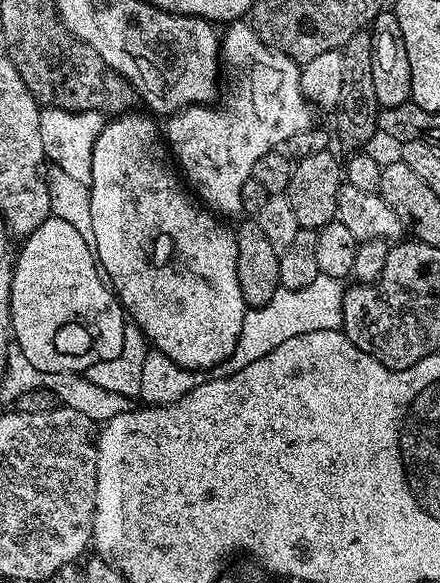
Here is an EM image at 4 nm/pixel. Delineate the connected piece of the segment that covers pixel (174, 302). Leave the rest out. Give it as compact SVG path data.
M126 112L106 121L103 132L99 132L99 138L95 140L95 148L91 156L91 176L87 183L89 203L91 204L91 232L95 232L95 244L93 245L95 257L113 293L116 294L118 302L125 307L126 315L131 319L132 325L140 328L141 333L151 343L152 349L163 352L163 356L175 360L175 364L179 364L183 370L202 372L201 370L209 370L212 366L220 367L229 359L231 352L235 352L239 332L243 332L243 316L247 309L243 300L243 292L239 292L237 235L232 229L228 230L221 223L224 221L218 220L204 205L195 201L194 195L186 189L182 179L178 177L171 165L171 154L163 141L163 134L158 123L156 126L152 122L154 119L148 113L145 113L146 115L137 113Z

